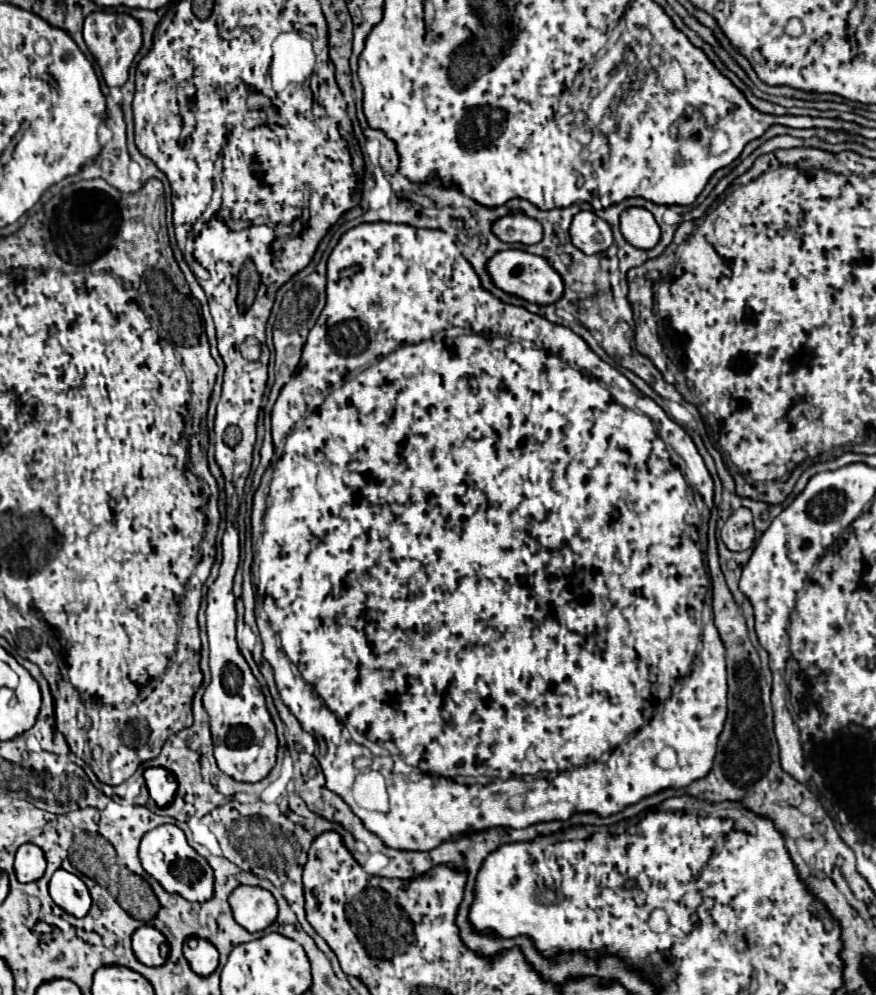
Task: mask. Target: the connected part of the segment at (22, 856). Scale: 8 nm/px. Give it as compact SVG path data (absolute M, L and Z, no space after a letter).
M34 844L20 846L18 852L16 852L14 870L16 870L18 882L22 882L22 884L40 880L44 876L44 870L46 870L44 852L38 846L34 846Z

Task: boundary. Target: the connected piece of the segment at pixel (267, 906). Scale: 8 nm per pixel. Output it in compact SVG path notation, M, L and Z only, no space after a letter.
M238 886L230 894L230 906L236 922L248 932L260 932L268 928L278 916L274 896L258 886Z

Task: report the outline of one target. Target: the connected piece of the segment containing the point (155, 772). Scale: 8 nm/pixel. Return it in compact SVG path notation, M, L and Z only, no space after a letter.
M148 768L144 772L146 778L146 786L150 790L152 800L162 808L168 802L172 802L174 794L176 794L176 778L172 776L172 772L164 770L164 768Z

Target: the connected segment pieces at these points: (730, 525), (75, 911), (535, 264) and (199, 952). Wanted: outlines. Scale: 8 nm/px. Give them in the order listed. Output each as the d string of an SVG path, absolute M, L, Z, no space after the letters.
M738 508L736 512L732 512L732 516L726 520L722 528L722 542L728 546L728 550L734 552L752 548L754 524L752 524L752 512L748 508Z
M58 868L50 878L50 896L54 904L76 918L84 918L92 902L86 884L76 874L70 874L62 868Z
M510 248L510 250L498 252L494 258L488 260L488 272L492 276L492 282L498 288L502 288L504 292L524 298L528 302L540 304L540 306L554 304L564 294L564 282L562 282L560 274L548 264L548 260L542 256L536 256L536 254L528 254L524 250Z
M198 938L194 946L188 946L186 942L184 956L198 976L210 976L218 968L218 950L208 940Z

